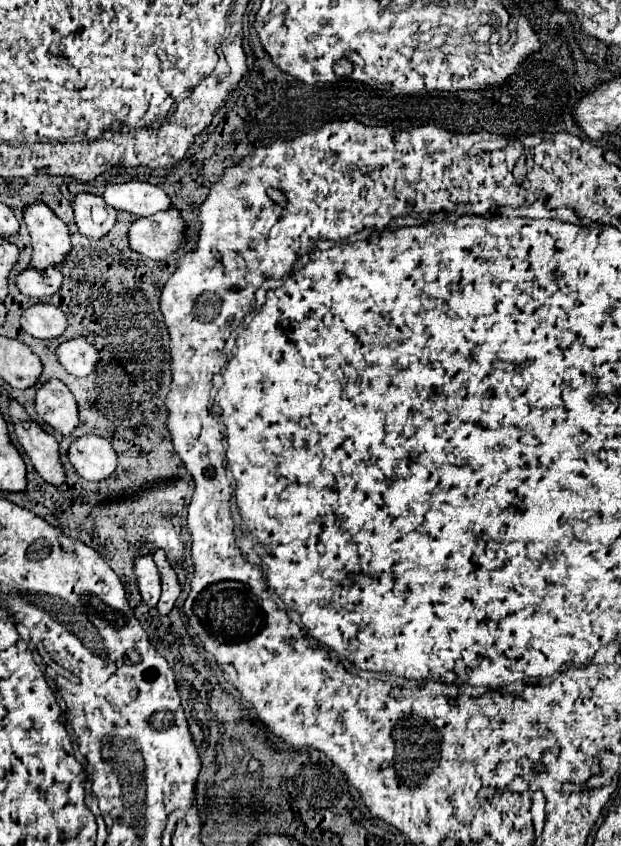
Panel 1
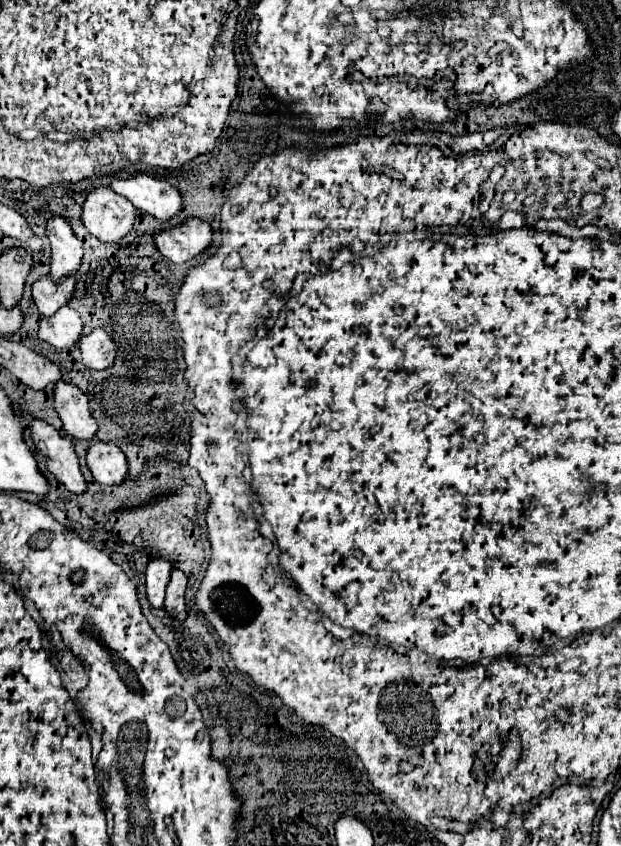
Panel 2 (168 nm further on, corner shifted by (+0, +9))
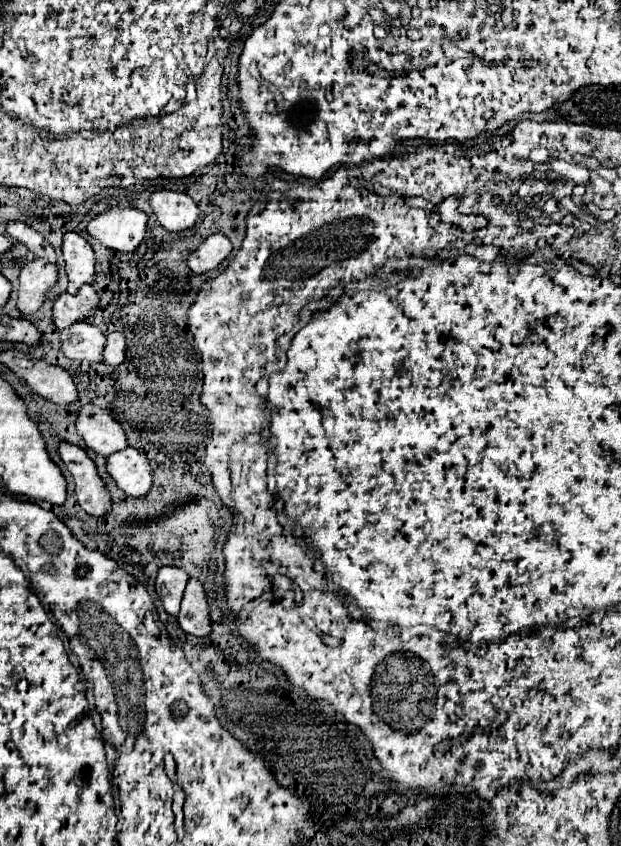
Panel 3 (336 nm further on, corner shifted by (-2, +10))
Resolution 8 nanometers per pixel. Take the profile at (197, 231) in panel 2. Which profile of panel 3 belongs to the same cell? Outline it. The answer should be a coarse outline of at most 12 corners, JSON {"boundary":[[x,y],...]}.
{"boundary":[[210,234],[190,252],[194,274],[216,268],[232,250],[224,234]]}

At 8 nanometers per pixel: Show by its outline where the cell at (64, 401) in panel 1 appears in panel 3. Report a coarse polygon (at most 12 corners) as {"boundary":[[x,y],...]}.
{"boundary":[[84,404],[76,432],[100,456],[128,446],[122,426],[106,410]]}

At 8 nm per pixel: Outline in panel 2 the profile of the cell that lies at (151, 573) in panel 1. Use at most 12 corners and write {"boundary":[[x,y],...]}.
{"boundary":[[148,563],[146,595],[156,609],[164,607],[172,563]]}

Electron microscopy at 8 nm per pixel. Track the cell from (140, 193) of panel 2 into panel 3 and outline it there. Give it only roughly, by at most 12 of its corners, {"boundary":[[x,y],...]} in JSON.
{"boundary":[[156,190],[150,206],[170,232],[192,228],[198,206],[184,192]]}

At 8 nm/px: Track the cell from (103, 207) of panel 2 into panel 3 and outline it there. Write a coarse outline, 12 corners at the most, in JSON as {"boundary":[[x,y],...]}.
{"boundary":[[110,206],[88,222],[106,248],[132,252],[148,216],[132,206]]}

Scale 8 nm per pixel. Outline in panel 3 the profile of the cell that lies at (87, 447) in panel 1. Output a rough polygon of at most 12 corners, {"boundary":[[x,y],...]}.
{"boundary":[[136,448],[110,454],[106,470],[128,496],[144,496],[152,468]]}

